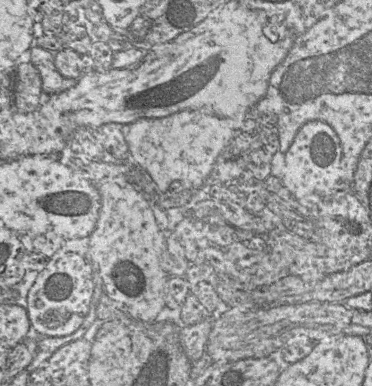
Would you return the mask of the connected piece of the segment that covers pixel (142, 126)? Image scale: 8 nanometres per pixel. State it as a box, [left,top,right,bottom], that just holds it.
[121,110,236,194]

